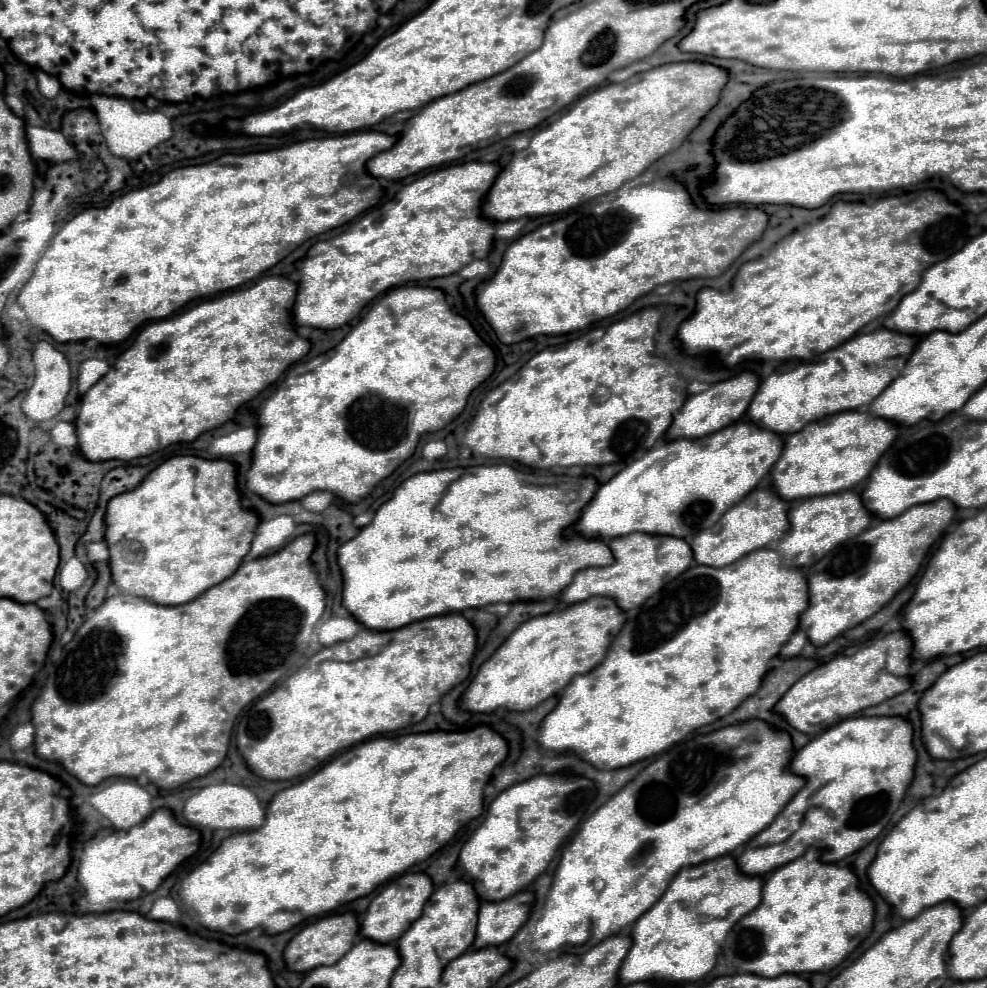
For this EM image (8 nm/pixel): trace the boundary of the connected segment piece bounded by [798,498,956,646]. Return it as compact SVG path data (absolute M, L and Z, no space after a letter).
M944 498L912 506L900 514L900 518L876 520L858 538L848 540L832 550L832 554L826 554L806 570L808 608L800 614L798 630L806 632L814 646L824 646L876 614L916 576L926 552L948 528L954 514L956 508Z

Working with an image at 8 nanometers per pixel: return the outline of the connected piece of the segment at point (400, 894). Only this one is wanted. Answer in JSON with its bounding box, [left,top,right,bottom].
[360,874,434,944]

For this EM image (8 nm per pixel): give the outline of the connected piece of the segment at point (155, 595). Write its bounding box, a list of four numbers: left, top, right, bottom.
[104,456,258,606]

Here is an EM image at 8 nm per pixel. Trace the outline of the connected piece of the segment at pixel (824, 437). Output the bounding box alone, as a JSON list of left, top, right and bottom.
[770,410,896,502]

